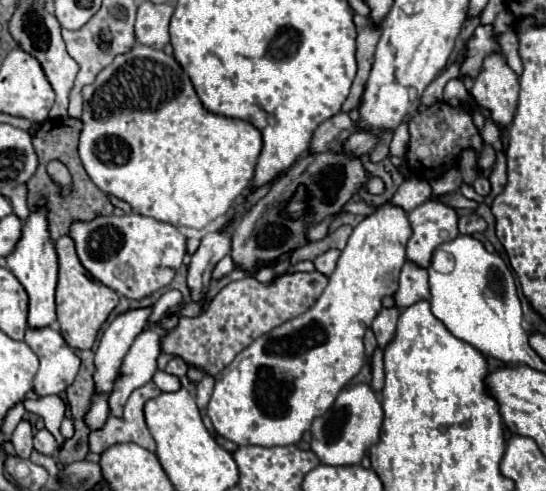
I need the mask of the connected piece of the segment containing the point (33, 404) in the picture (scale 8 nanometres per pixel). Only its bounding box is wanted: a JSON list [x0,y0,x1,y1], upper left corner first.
[24,395,66,449]

